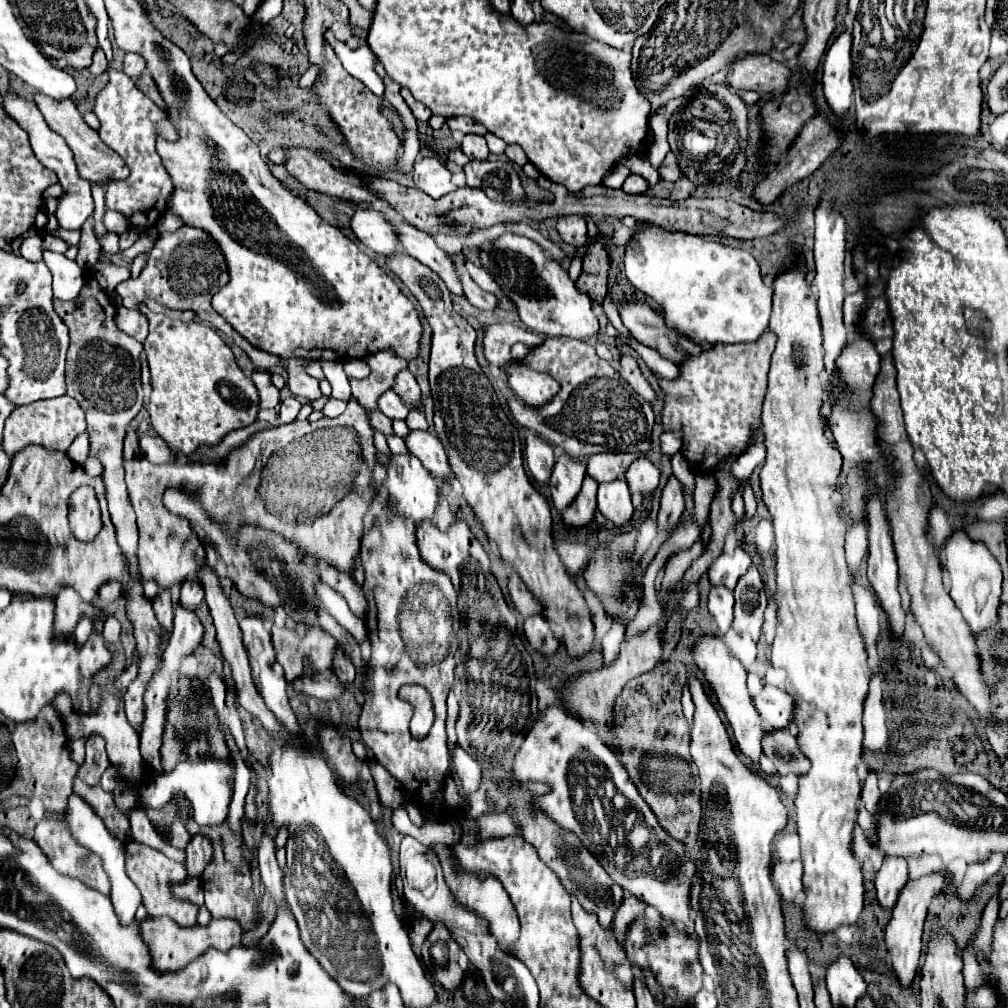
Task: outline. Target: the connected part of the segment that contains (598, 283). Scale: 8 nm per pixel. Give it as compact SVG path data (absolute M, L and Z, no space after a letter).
M601 237L593 239L593 243L587 247L587 253L583 257L583 271L579 275L577 287L581 291L587 291L591 299L599 301L607 293L607 271L609 271L609 251L601 243Z

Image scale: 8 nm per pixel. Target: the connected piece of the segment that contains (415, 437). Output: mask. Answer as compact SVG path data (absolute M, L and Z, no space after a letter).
M409 431L403 441L407 445L407 451L415 455L429 471L437 473L439 477L445 477L451 471L447 453L435 435L427 431Z

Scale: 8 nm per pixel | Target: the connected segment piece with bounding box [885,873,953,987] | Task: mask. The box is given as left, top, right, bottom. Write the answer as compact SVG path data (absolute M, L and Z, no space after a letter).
M937 873L921 877L917 881L909 881L907 887L903 889L903 895L899 897L897 907L893 909L893 917L891 917L891 921L885 929L885 947L891 953L891 965L897 973L897 979L899 979L901 987L911 987L913 981L915 981L917 969L919 969L919 955L921 955L921 947L923 947L921 935L923 935L923 923L925 923L925 917L927 917L927 907L929 907L931 899L935 895L939 895L951 883L953 883L951 877L937 875Z

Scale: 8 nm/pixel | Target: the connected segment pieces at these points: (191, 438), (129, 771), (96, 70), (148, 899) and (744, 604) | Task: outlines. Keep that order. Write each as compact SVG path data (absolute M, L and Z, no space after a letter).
M139 305L137 311L141 315L145 315L149 321L149 335L143 343L143 347L147 353L147 361L149 361L149 369L151 369L151 385L153 385L153 391L149 397L149 407L147 407L149 417L151 417L151 427L169 445L169 449L175 455L189 457L203 445L213 447L213 445L221 443L221 439L229 431L247 427L257 419L257 409L259 409L257 387L237 367L231 349L225 345L225 341L219 337L219 333L215 329L211 329L209 325L197 323L197 321L183 323L165 313L153 313L145 305Z
M137 651L134 652L133 662L131 666L127 667L121 675L114 681L107 679L104 683L103 693L101 693L101 705L99 709L95 711L95 715L89 715L89 717L77 717L72 709L71 699L68 695L60 693L57 695L52 703L52 706L60 713L65 723L65 731L69 735L71 741L75 739L81 739L81 737L91 737L91 735L101 735L107 743L107 755L109 755L109 761L113 763L113 767L121 773L121 777L125 781L135 781L135 783L141 783L141 787L145 789L147 785L141 781L141 775L143 775L143 767L141 767L141 761L137 757L141 757L141 751L139 751L139 737L135 737L135 731L131 729L131 725L127 723L125 719L124 711L124 694L127 691L129 684L137 677L137 663L139 655Z
M99 49L95 55L93 55L93 65L89 67L89 71L93 75L103 75L107 68L107 59L103 51Z
M129 843L127 845L127 875L137 885L137 889L143 895L143 905L151 917L171 917L179 927L193 927L197 923L197 905L191 905L187 901L179 901L171 895L169 887L171 883L181 883L187 879L183 865L171 865L167 857L155 857L155 849L149 849L145 845Z
M749 567L749 571L739 579L733 593L735 593L733 629L737 633L749 633L753 641L757 641L763 625L763 611L767 607L767 597L759 571L755 567Z

